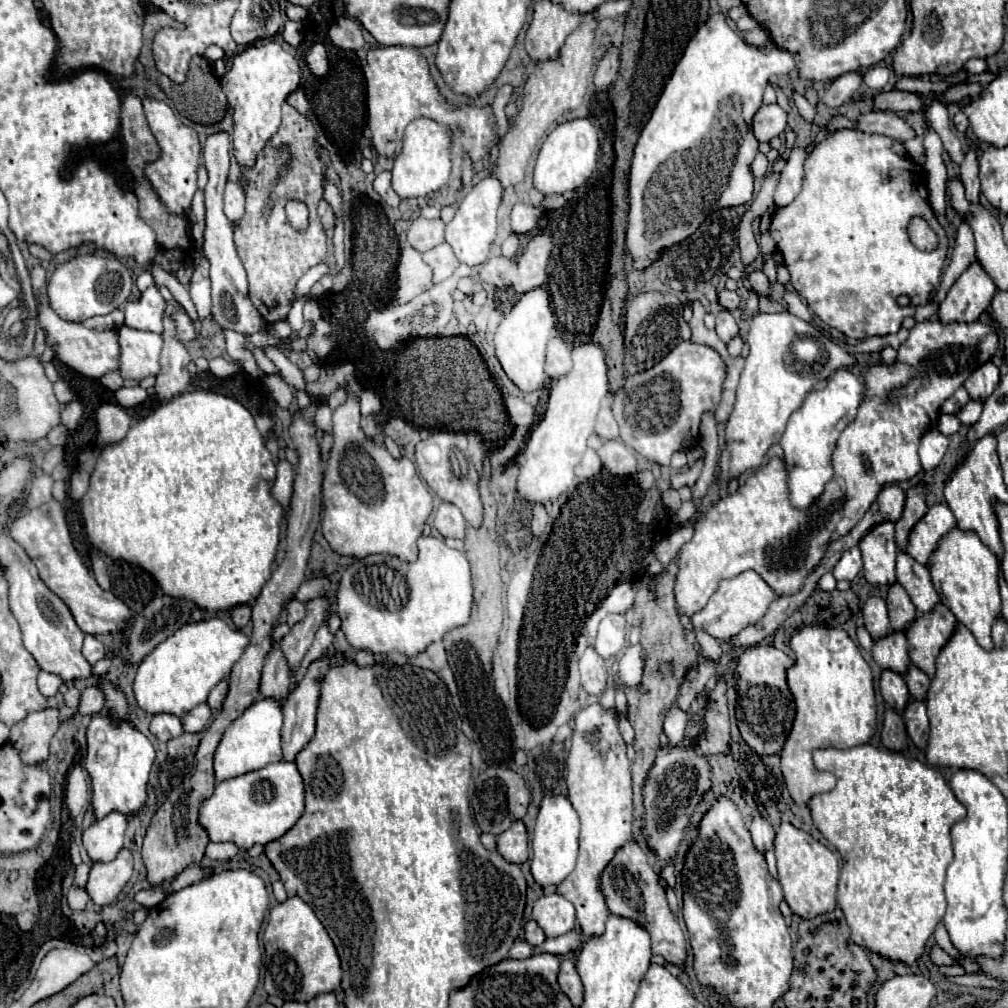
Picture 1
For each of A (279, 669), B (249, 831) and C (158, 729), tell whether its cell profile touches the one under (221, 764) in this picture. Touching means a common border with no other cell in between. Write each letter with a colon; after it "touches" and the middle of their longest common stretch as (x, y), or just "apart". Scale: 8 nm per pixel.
A: touches (274, 699)
B: touches (249, 771)
C: apart

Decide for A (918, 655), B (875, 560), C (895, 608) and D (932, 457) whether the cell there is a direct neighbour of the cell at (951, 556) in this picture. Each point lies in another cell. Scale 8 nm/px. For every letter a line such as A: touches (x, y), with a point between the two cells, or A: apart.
A: touches (950, 609)
B: apart
C: apart
D: apart

